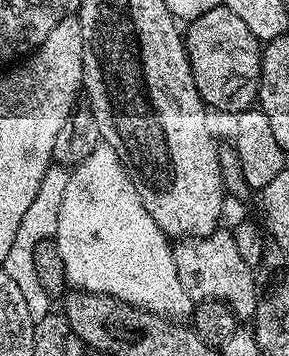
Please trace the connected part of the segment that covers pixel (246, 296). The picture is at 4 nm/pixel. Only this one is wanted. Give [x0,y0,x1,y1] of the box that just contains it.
[172,227,258,323]

